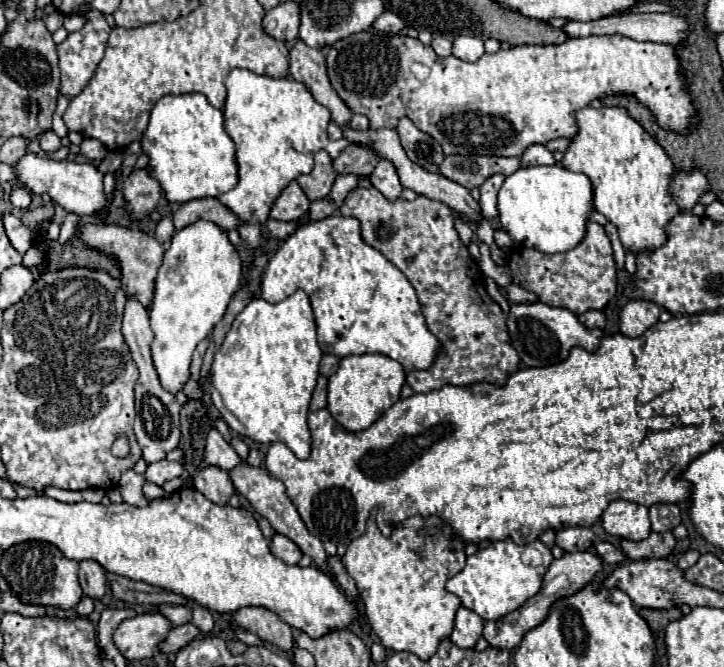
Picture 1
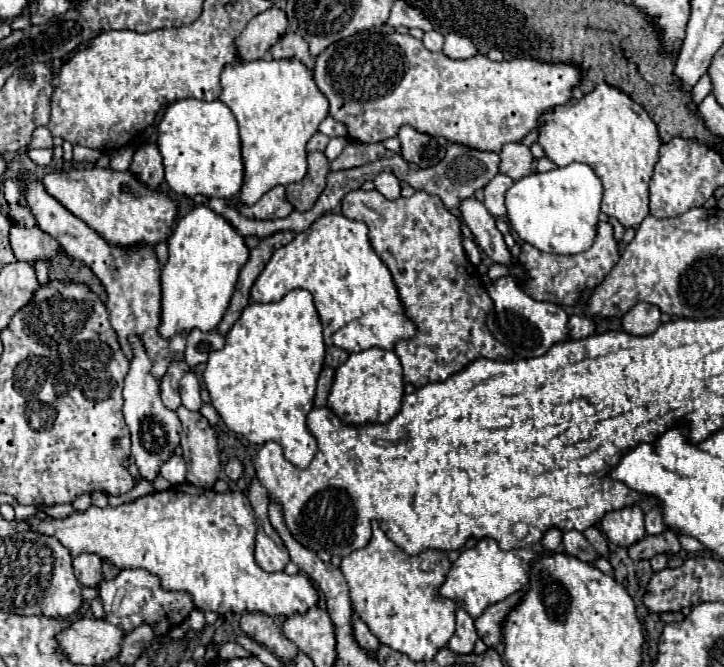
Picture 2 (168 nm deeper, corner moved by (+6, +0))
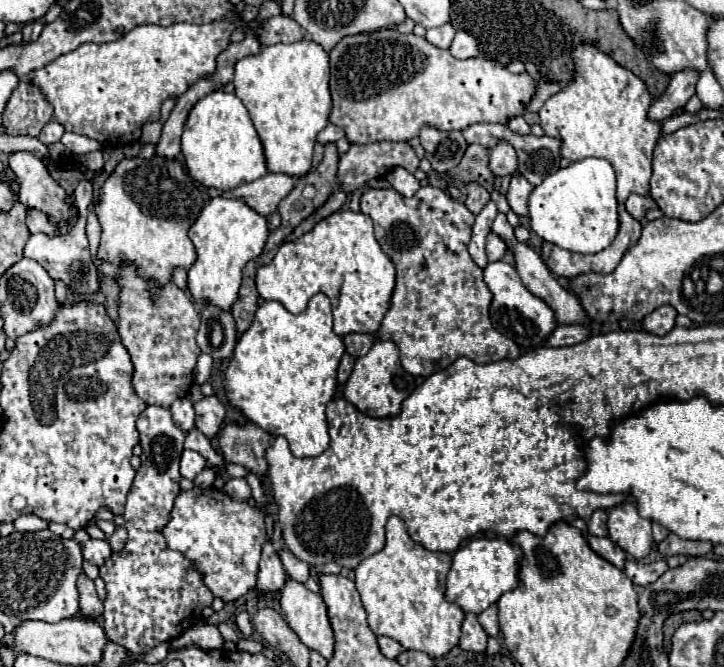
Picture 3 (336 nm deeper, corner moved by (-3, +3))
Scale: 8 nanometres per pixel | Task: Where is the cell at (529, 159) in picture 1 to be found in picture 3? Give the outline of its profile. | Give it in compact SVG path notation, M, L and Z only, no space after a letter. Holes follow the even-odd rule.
M499 141L489 149L489 169L495 177L505 177L517 171L517 153L507 141Z

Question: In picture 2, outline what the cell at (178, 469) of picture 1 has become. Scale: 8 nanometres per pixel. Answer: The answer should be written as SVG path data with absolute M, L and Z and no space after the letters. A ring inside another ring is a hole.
M172 456L168 462L162 464L160 476L166 478L170 484L182 484L186 480L186 462L182 456Z

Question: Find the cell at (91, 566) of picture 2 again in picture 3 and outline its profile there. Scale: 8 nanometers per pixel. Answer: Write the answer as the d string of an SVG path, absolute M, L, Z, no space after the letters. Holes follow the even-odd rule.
M89 539L89 541L83 545L83 557L101 567L101 565L105 563L105 559L111 557L111 547L109 547L107 541Z

